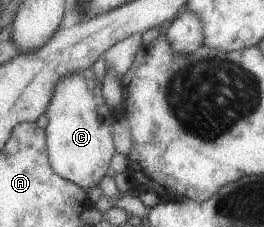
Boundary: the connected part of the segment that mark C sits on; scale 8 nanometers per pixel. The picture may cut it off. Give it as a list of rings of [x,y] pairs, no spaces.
[[[86,68],[69,75],[67,79],[61,80],[59,87],[56,88],[52,103],[49,105],[48,114],[50,123],[46,128],[48,136],[48,149],[50,160],[57,174],[65,177],[71,182],[81,185],[85,190],[98,186],[99,182],[105,178],[105,174],[111,168],[111,160],[117,154],[116,140],[114,139],[114,124],[119,120],[120,108],[112,109],[103,96],[101,82],[97,80],[93,68]]]

